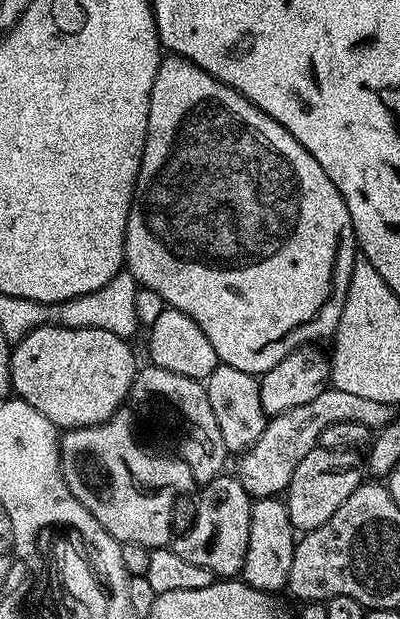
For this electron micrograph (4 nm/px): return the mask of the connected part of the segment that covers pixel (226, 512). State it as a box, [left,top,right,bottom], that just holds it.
[173,477,253,580]

